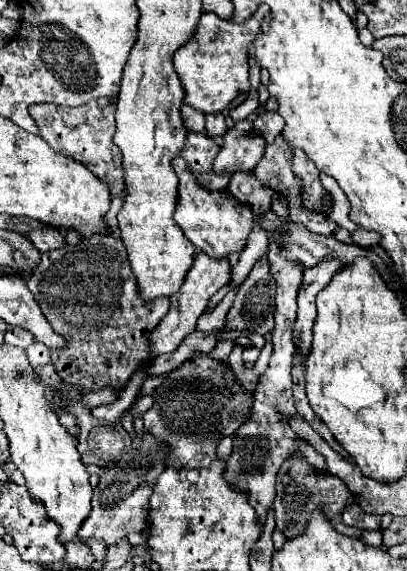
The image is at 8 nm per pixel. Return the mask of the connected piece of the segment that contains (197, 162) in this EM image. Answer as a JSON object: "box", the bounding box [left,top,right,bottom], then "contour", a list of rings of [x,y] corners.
{"box":[183,133,229,191],"contour":[[[189,133],[183,159],[187,161],[189,171],[195,175],[197,183],[211,191],[223,191],[229,183],[227,177],[213,175],[211,165],[217,153],[219,153],[219,145],[207,133]]]}

